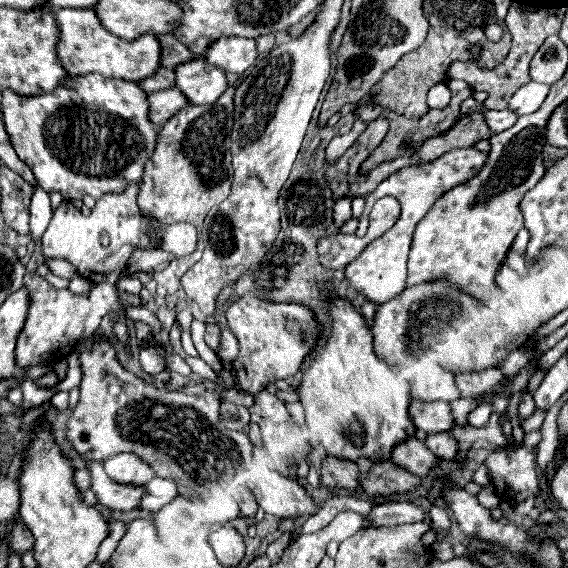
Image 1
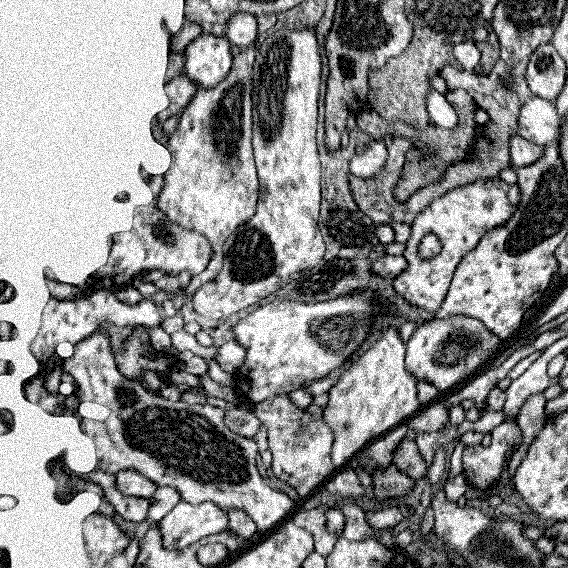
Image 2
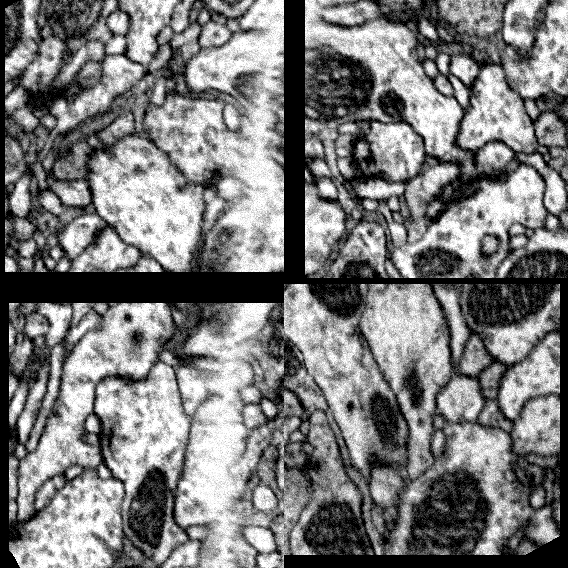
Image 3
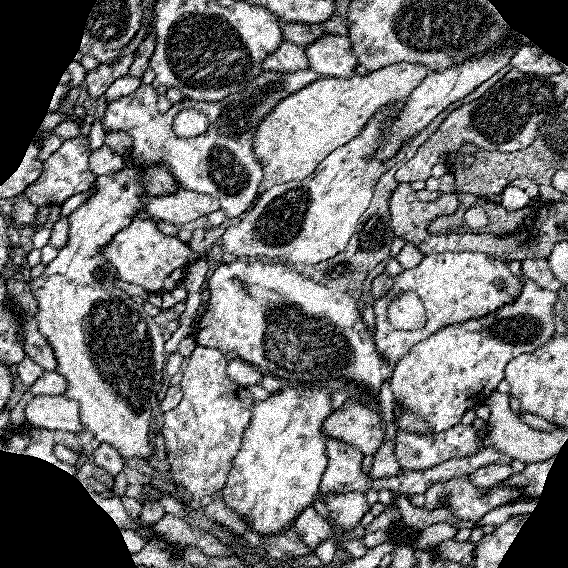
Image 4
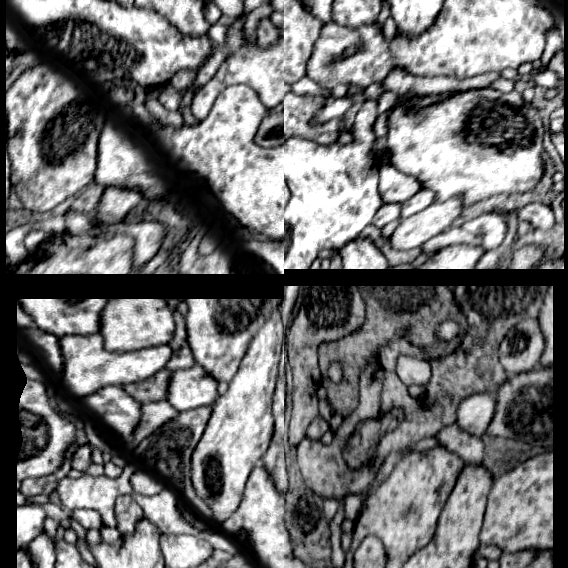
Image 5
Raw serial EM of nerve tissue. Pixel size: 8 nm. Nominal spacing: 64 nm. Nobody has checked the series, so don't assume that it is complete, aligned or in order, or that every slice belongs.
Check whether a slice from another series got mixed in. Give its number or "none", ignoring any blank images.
none

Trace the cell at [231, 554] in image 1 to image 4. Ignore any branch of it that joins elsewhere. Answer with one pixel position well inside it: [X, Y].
[69, 456]

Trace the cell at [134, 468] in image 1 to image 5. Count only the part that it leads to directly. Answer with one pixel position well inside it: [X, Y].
[397, 189]

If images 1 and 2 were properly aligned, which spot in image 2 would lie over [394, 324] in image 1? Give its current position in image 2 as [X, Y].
[427, 337]

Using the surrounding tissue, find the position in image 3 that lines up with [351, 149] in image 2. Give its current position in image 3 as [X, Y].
[300, 431]

